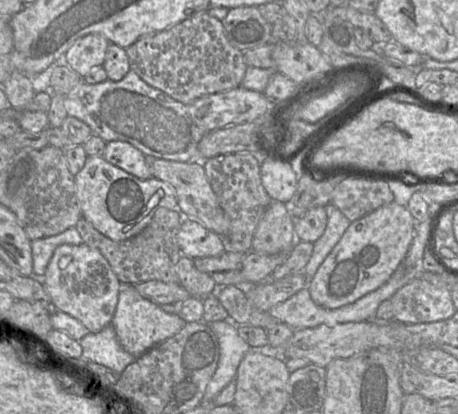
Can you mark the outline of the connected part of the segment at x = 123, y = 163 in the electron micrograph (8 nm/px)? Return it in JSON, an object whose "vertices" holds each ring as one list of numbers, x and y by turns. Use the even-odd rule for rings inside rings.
{"vertices":[[107,142,103,158,110,164,140,179,152,177,152,172,147,162,147,156,129,142]]}

